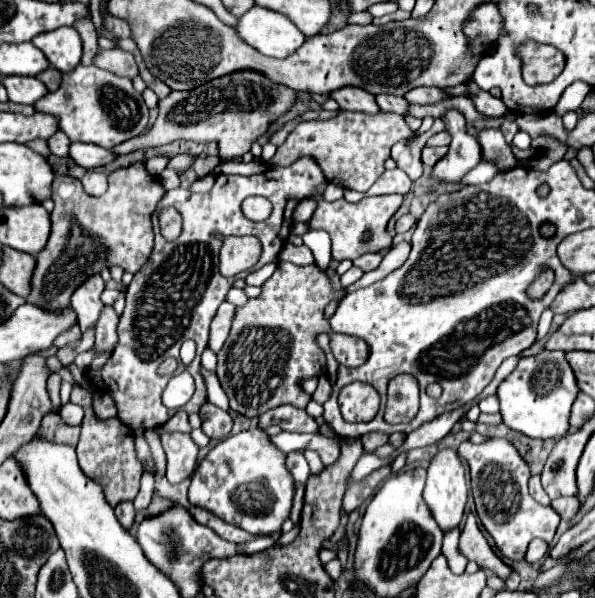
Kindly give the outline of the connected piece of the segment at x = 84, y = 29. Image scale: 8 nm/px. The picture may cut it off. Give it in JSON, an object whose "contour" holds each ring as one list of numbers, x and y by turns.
{"contour":[[84,17,84,19,76,21,76,23,74,23,74,27,76,27,76,31,80,33,80,37,82,37,82,45,84,45,82,63,84,63,84,65,88,65,88,63,92,63,94,55,100,51,100,49,98,49,98,45,96,45,96,41,98,41,96,27,92,25,92,19,90,19,90,17]]}

